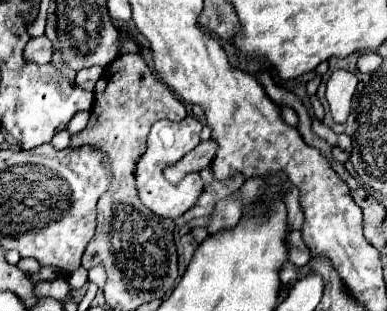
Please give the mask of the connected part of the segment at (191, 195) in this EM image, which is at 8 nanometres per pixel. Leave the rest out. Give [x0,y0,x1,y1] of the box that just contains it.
[135,116,203,220]

